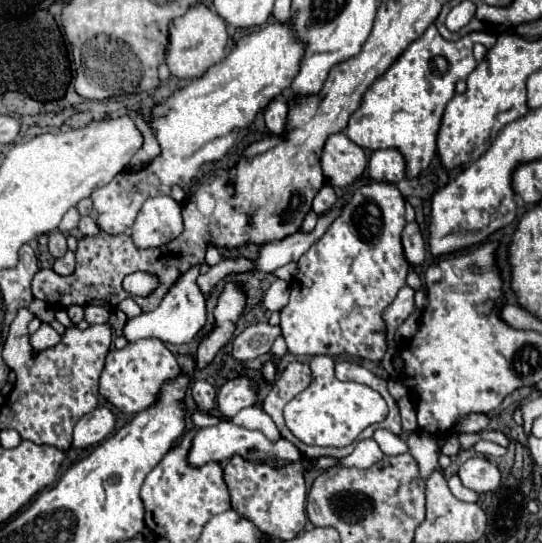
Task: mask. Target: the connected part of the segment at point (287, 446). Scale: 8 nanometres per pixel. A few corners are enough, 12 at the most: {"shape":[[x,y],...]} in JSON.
{"shape":[[230,421],[200,429],[188,463],[302,461],[288,439],[270,441]]}

